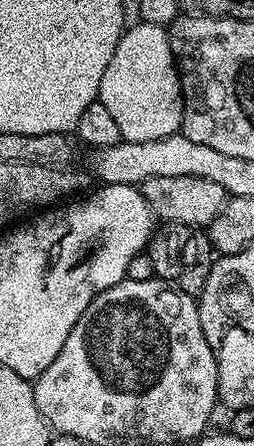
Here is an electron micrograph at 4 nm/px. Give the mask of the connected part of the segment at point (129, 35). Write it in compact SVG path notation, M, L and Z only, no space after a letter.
M143 20L137 24L129 24L118 39L118 47L114 47L114 55L110 55L110 64L102 75L98 100L110 110L123 140L146 143L181 132L184 94L180 91L180 74L170 51L167 28Z

